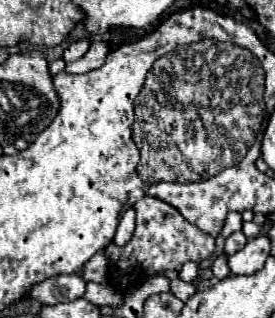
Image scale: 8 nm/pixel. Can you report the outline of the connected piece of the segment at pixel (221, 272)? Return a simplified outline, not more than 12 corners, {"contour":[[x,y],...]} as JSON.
{"contour":[[217,256],[211,270],[217,280],[231,274],[227,256]]}

